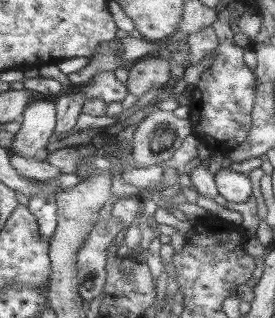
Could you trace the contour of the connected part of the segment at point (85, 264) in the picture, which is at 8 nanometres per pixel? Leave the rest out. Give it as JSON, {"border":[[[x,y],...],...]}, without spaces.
{"border":[[[136,196],[121,197],[113,203],[112,207],[105,212],[105,215],[95,225],[95,229],[89,233],[85,247],[79,251],[79,272],[78,278],[80,283],[80,293],[85,301],[91,302],[93,298],[97,298],[103,289],[106,289],[108,280],[107,270],[107,248],[111,246],[111,242],[133,225],[135,216],[139,212],[140,199]]]}

